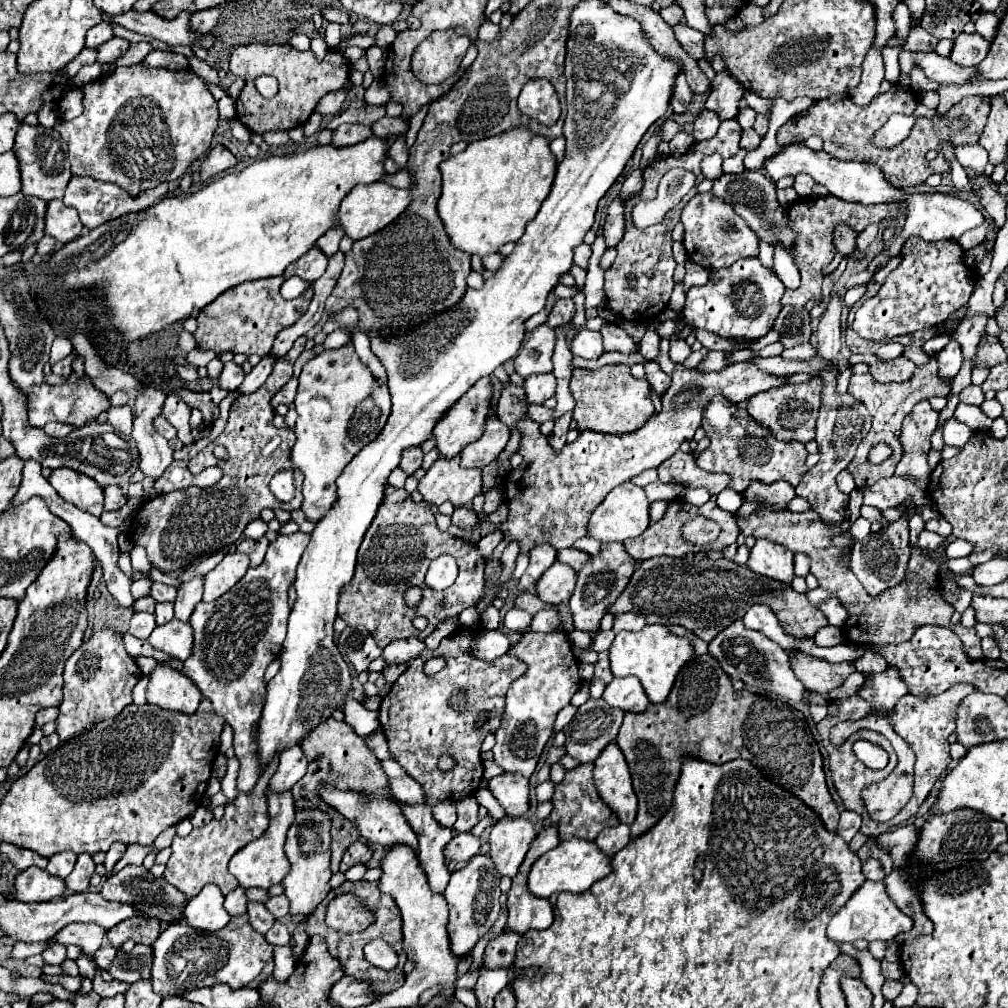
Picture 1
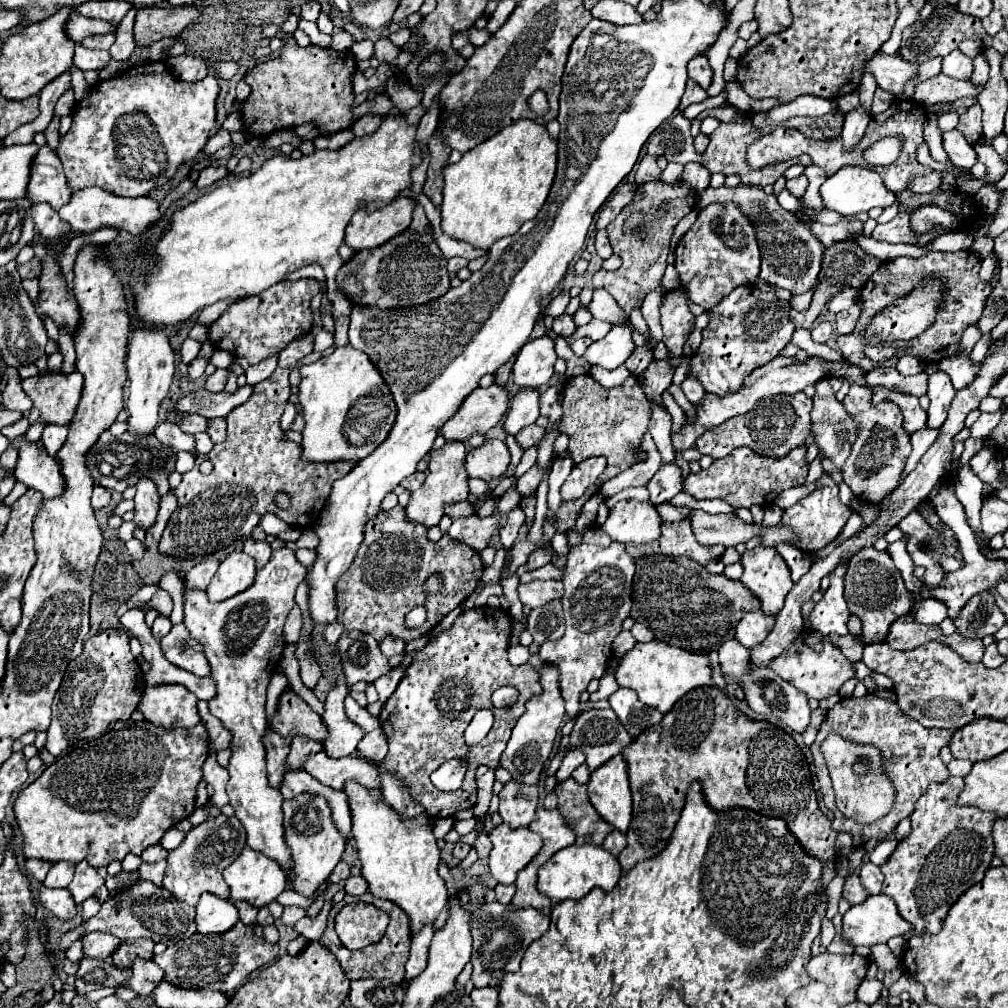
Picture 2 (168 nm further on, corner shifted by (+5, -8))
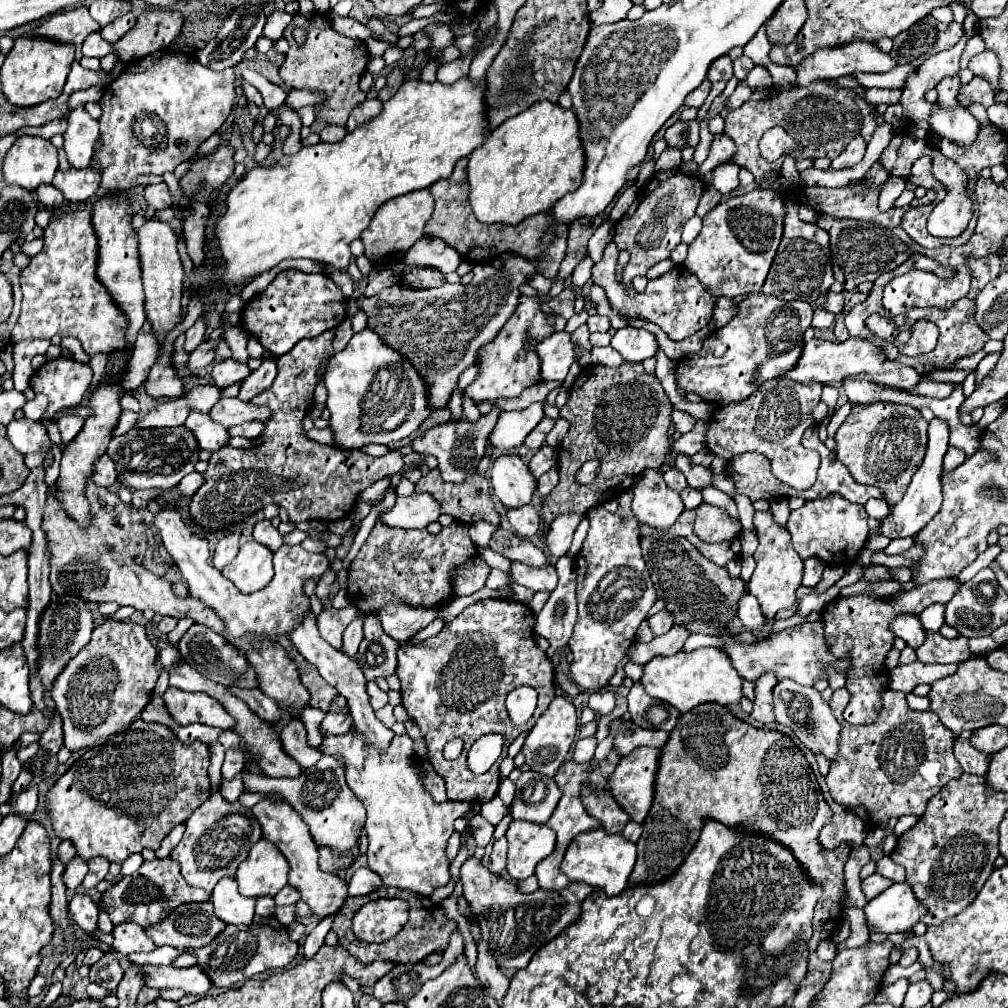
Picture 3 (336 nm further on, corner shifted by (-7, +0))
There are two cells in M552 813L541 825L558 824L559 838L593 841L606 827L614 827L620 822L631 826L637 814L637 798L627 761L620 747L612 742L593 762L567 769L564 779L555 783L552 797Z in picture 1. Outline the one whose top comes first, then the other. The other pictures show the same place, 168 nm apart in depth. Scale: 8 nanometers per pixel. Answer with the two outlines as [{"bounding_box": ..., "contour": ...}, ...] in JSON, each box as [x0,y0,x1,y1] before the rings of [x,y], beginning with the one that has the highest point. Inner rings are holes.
[{"bounding_box":[593,742,637,826],"contour":[[[616,742],[593,761],[593,783],[619,821],[631,826],[637,814],[637,798],[627,761]]]},{"bounding_box":[541,762,620,842],"contour":[[[593,762],[580,764],[574,769],[567,769],[564,779],[560,783],[555,783],[552,801],[554,809],[541,825],[558,824],[561,840],[579,838],[595,842],[602,830],[620,823],[618,817],[606,805],[606,802],[602,801],[594,787]]]}]

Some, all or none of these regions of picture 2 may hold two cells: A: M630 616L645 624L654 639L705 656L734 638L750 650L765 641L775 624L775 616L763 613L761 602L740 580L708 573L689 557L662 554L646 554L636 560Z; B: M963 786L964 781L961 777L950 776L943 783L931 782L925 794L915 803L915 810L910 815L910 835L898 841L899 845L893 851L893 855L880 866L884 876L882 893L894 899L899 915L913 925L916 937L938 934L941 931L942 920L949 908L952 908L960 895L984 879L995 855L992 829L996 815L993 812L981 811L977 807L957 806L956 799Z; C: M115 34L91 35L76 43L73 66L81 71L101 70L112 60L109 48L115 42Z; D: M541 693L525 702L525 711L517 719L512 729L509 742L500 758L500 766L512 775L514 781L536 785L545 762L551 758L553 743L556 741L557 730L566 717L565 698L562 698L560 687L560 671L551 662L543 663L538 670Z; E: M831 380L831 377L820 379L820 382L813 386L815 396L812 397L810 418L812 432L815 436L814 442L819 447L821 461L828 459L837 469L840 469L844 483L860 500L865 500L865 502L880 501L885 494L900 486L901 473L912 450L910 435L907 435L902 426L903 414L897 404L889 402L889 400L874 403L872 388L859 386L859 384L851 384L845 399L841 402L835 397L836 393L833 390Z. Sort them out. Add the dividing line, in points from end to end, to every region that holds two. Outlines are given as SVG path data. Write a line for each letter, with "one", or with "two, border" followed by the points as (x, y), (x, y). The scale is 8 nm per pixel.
A: two, border (760, 610), (748, 611), (736, 623), (734, 629), (735, 637)
B: one
C: two, border (81, 42), (86, 48), (107, 50)
D: one
E: two, border (843, 402), (845, 409), (854, 418), (857, 436), (841, 469)

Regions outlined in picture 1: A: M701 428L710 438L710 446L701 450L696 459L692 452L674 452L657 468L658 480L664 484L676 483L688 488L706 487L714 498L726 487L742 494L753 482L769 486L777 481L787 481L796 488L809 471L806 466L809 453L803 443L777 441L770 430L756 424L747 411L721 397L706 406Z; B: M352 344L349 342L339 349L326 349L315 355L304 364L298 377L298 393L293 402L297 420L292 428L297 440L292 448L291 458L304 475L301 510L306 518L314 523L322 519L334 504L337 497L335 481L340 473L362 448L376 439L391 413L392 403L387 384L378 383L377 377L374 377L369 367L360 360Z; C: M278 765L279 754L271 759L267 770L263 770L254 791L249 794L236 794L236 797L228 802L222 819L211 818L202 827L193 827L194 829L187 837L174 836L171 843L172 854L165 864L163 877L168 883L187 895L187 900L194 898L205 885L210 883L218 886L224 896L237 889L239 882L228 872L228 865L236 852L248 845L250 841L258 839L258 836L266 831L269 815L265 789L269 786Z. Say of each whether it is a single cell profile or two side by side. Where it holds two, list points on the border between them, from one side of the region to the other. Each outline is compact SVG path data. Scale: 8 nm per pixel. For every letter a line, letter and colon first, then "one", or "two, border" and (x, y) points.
A: two, border (695, 459), (695, 463), (708, 473), (725, 473), (730, 479), (727, 484), (728, 487)
B: one
C: one

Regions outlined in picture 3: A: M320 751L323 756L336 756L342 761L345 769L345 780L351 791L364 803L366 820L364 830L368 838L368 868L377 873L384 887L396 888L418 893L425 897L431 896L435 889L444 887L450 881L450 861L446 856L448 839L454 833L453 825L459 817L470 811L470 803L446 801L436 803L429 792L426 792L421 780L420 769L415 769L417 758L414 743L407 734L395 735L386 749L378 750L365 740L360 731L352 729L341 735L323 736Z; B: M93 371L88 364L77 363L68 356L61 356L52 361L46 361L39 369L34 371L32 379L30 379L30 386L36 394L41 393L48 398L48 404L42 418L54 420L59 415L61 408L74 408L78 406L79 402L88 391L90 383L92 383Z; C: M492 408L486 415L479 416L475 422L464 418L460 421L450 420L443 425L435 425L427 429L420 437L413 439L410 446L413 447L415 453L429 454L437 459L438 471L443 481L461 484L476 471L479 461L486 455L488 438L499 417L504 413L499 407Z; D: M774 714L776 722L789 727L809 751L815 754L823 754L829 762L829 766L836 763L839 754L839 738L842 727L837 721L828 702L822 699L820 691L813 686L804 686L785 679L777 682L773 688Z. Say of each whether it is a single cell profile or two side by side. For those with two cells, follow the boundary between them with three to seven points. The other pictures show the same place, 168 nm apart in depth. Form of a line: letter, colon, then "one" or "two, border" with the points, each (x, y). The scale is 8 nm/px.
A: one
B: one
C: one
D: one

